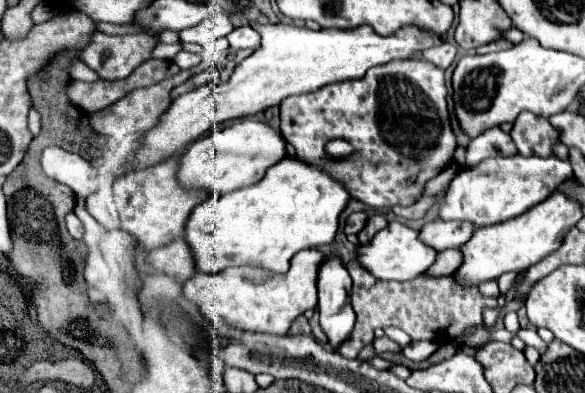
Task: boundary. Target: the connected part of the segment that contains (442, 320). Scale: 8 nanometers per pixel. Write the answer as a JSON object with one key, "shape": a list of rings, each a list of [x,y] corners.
{"shape":[[[350,261],[346,269],[354,281],[352,307],[356,311],[356,327],[352,339],[344,343],[344,349],[340,349],[340,353],[350,359],[354,359],[364,345],[372,343],[374,329],[378,327],[384,329],[394,325],[404,329],[414,341],[430,339],[436,343],[444,343],[458,339],[468,327],[484,327],[482,311],[486,307],[498,307],[498,297],[484,297],[478,287],[460,285],[454,275],[420,275],[412,281],[400,283],[376,281],[376,277],[372,277],[358,261]]]}

